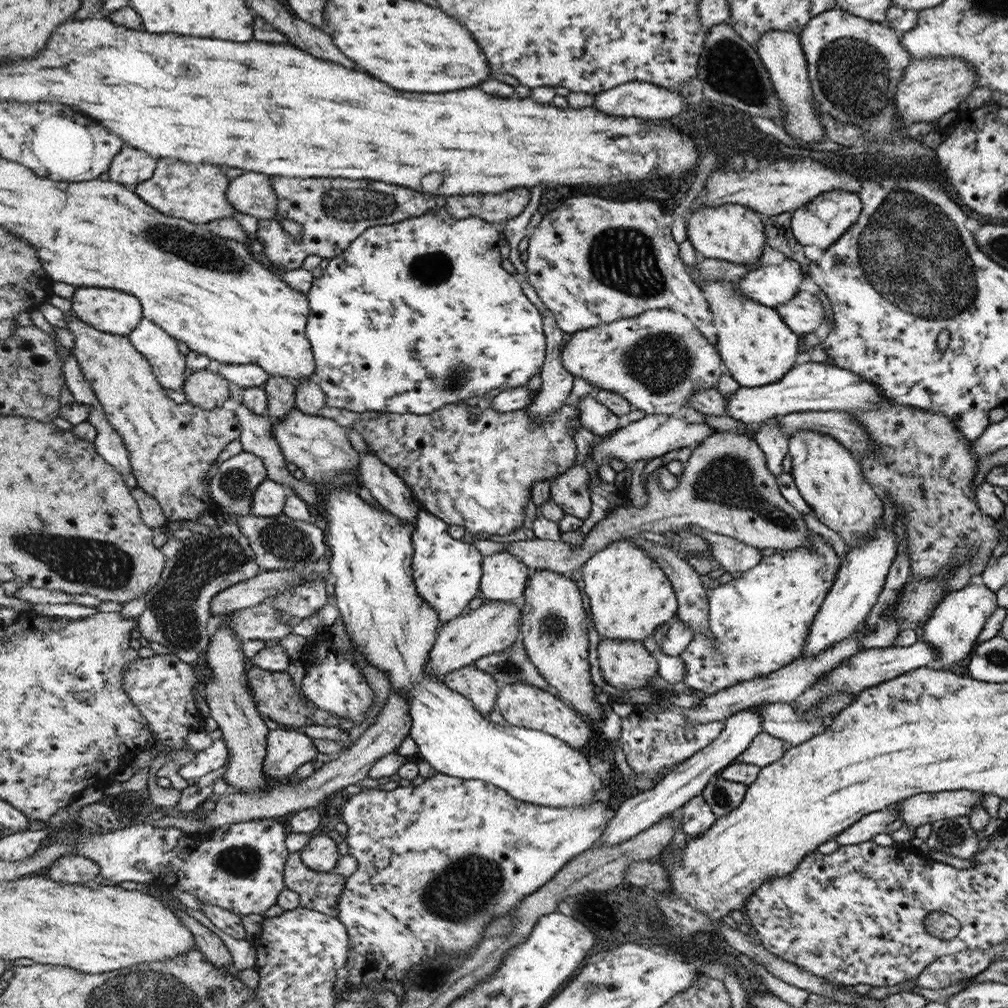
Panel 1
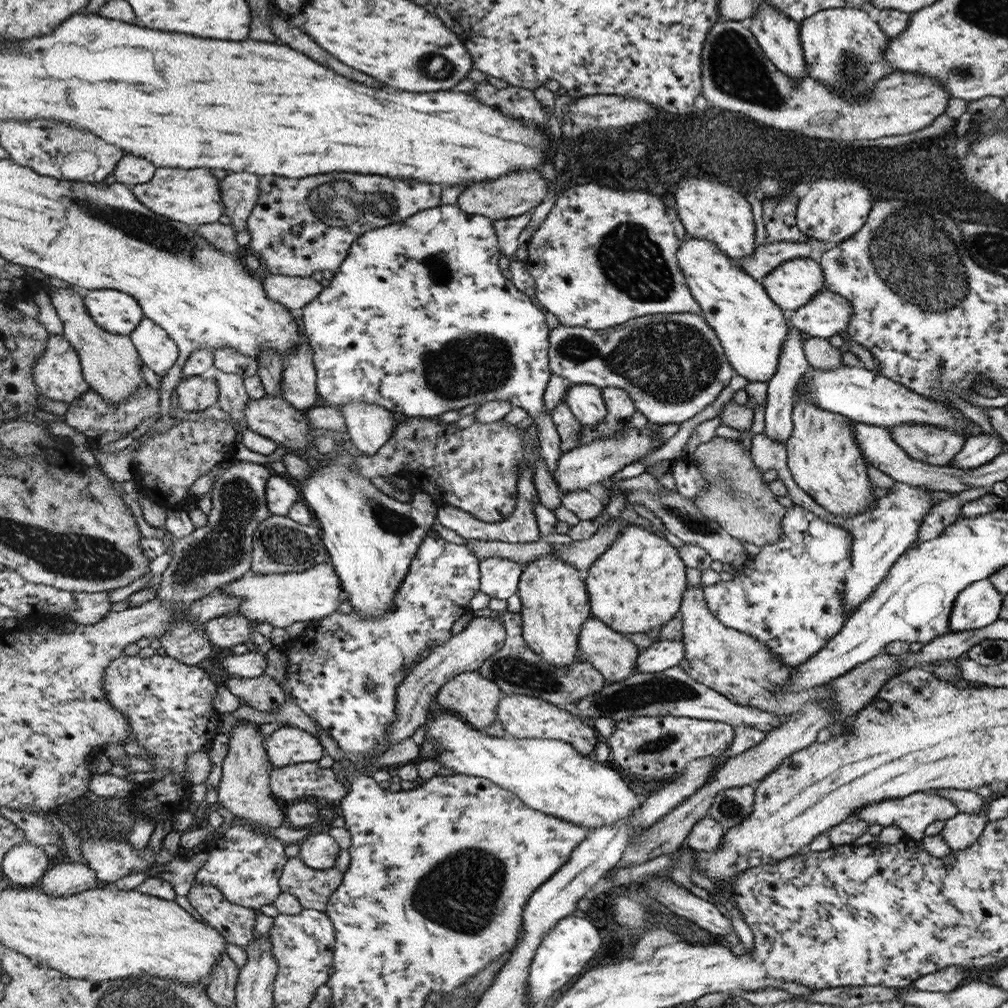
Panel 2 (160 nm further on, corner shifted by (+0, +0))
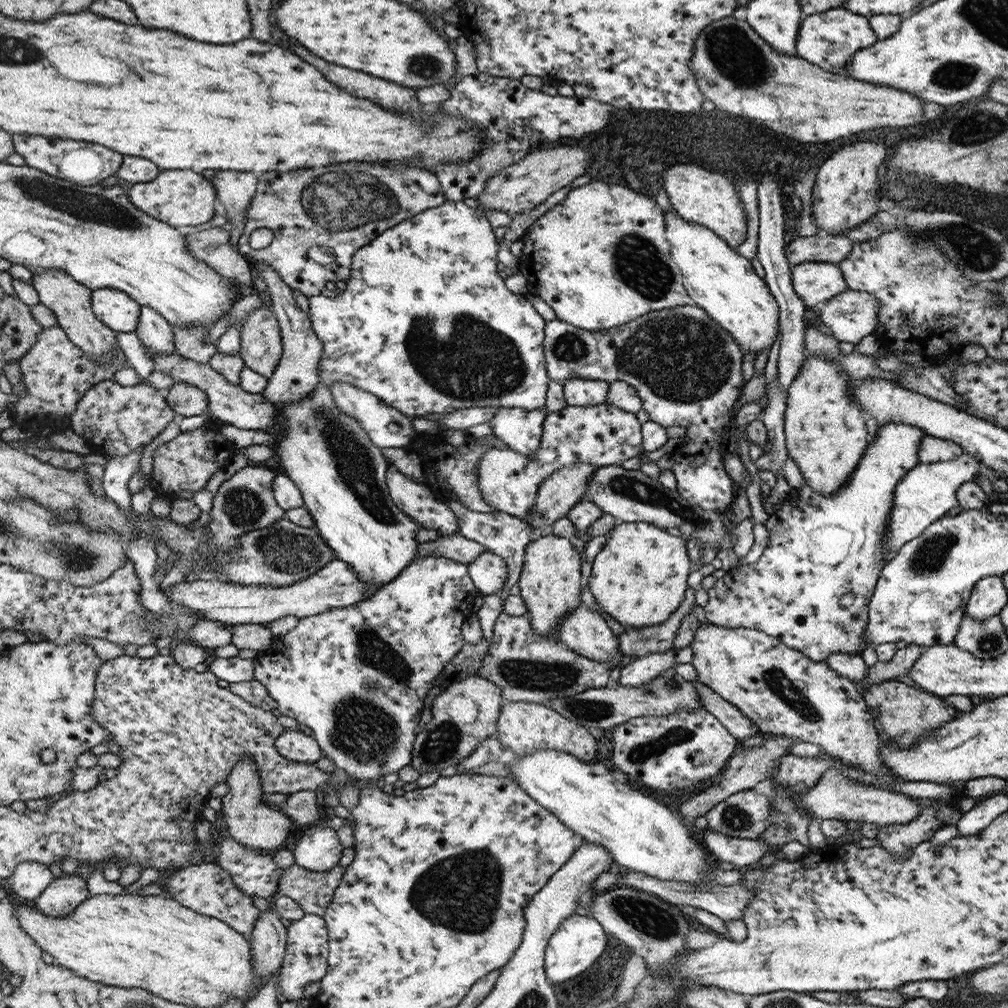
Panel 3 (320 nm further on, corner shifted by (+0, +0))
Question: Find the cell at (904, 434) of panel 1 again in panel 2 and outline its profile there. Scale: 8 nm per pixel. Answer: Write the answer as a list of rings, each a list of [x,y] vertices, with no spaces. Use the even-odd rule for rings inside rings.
[[[901,424],[888,430],[910,458],[934,466],[950,464],[962,450],[965,439],[950,428],[934,424]]]

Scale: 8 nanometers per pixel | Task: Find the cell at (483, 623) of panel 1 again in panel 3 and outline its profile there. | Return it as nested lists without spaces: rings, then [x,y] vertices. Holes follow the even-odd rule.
[[[484,638],[474,645],[465,644],[459,654],[446,664],[443,674],[432,684],[432,688],[441,687],[446,690],[456,682],[476,675],[478,669],[482,667],[488,650],[490,650],[490,643]]]

